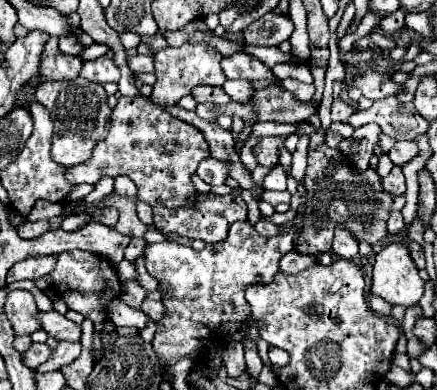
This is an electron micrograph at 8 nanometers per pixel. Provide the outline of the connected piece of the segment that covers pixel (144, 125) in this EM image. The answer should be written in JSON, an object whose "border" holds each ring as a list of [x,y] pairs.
{"border":[[[121,96],[113,110],[107,138],[97,144],[91,160],[65,168],[65,178],[73,184],[95,184],[103,174],[113,178],[125,174],[137,184],[137,198],[141,202],[155,204],[161,200],[169,208],[181,208],[193,200],[195,188],[191,184],[191,174],[207,156],[209,146],[205,136],[193,124],[173,118],[163,106],[153,104],[147,96]]]}

